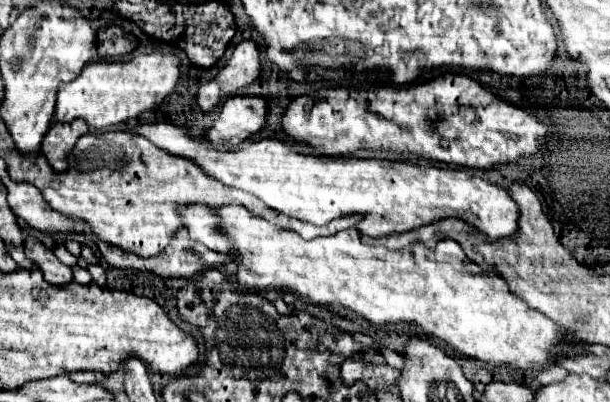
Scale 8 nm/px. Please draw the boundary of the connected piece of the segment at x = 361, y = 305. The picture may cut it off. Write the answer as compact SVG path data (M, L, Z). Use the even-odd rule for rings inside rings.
M186 203L178 209L178 213L182 217L182 225L188 229L194 241L204 243L210 251L216 253L240 253L240 265L236 275L242 287L286 289L296 291L300 297L312 303L340 303L374 325L388 325L400 321L416 323L426 333L432 333L436 339L450 343L456 351L468 357L474 357L494 367L512 365L524 373L538 373L546 369L548 361L554 355L552 349L564 343L562 329L554 321L530 309L518 295L514 295L508 289L508 283L500 275L484 271L480 265L466 259L462 247L448 237L438 241L436 249L428 249L422 243L414 243L406 249L392 251L386 247L364 245L356 229L346 229L330 237L304 241L298 233L280 229L270 221L252 215L242 203L222 205L214 211L206 203Z

